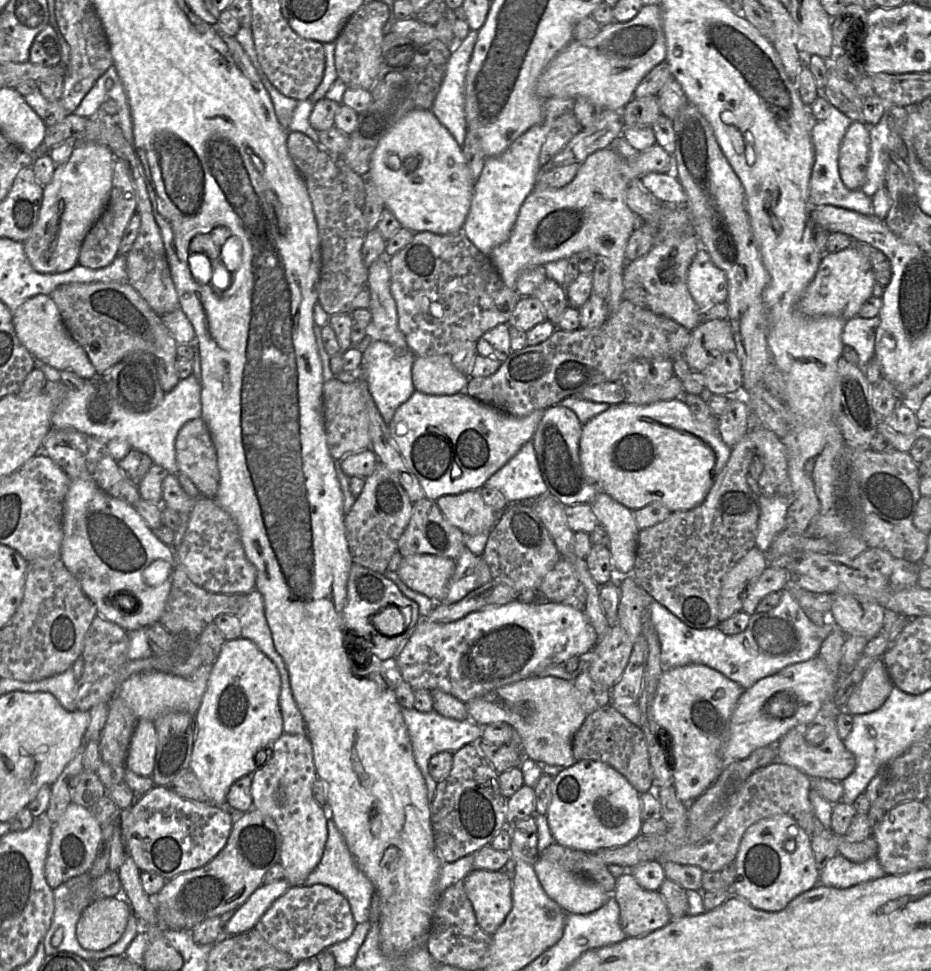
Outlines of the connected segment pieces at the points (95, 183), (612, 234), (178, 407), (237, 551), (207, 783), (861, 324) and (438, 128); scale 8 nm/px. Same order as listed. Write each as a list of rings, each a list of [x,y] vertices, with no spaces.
[[[81,141],[67,162],[56,166],[52,180],[43,187],[37,223],[30,237],[23,242],[27,259],[36,272],[61,273],[78,264],[81,244],[108,204],[114,160],[108,146]]]
[[[658,143],[632,158],[605,148],[591,154],[569,184],[560,188],[533,189],[520,208],[509,239],[495,247],[489,257],[504,284],[515,290],[519,275],[526,269],[590,251],[609,268],[608,315],[614,312],[623,300],[625,249],[640,222],[626,203],[626,188],[631,180],[641,179],[648,173],[673,174],[673,165],[674,154],[667,153]]]
[[[193,374],[180,380],[172,391],[166,392],[161,404],[145,413],[133,413],[122,407],[100,376],[86,379],[79,390],[70,389],[61,381],[47,381],[43,391],[55,404],[52,427],[71,428],[105,442],[124,439],[132,449],[149,455],[154,464],[164,467],[171,475],[177,475],[179,470],[175,446],[179,430],[188,421],[202,418],[201,383]]]
[[[198,497],[188,515],[187,529],[175,556],[192,582],[209,592],[248,594],[255,590],[256,569],[245,555],[237,524],[214,498]]]
[[[242,637],[224,643],[212,665],[207,689],[196,713],[196,737],[189,768],[198,778],[210,803],[226,804],[231,785],[243,776],[252,775],[268,759],[264,748],[269,748],[283,734],[280,690],[281,679],[276,665],[255,643]]]
[[[859,315],[846,321],[842,332],[844,345],[851,346],[859,356],[859,365],[865,373],[865,368],[875,356],[876,332],[880,324],[879,315],[873,318],[863,318]]]
[[[414,109],[398,120],[379,140],[371,157],[369,170],[365,175],[368,175],[370,180],[374,183],[384,201],[385,207],[394,214],[402,227],[412,231],[413,233],[424,231],[438,235],[453,235],[463,233],[462,228],[470,209],[475,181],[473,180],[470,170],[467,166],[462,148],[458,145],[447,128],[439,122],[431,110]]]

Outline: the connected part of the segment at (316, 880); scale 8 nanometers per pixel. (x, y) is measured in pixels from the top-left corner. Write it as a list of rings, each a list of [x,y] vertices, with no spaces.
[[[328,812],[327,830],[327,841],[321,860],[315,869],[306,877],[304,885],[322,884],[331,887],[347,899],[356,924],[368,921],[371,900],[375,894],[375,888],[369,878],[356,865],[341,833]]]

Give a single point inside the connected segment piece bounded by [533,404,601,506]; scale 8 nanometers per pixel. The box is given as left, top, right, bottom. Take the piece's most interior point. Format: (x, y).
(556, 440)

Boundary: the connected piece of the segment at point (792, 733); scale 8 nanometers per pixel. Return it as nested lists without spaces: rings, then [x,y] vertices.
[[[832,718],[826,725],[827,737],[820,745],[810,745],[804,739],[804,727],[795,727],[787,732],[778,743],[778,761],[782,764],[797,768],[802,773],[813,778],[825,778],[843,781],[855,769],[854,755],[846,749],[840,739],[836,726],[836,719]]]

